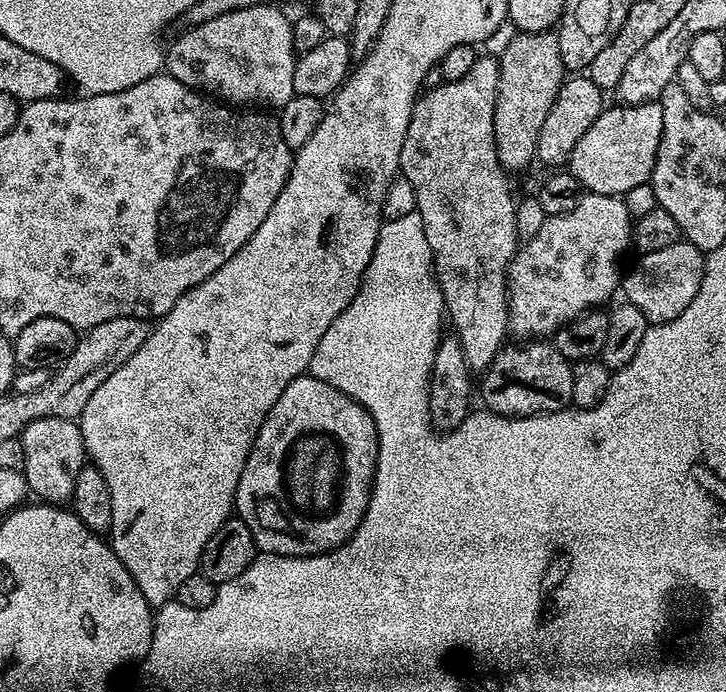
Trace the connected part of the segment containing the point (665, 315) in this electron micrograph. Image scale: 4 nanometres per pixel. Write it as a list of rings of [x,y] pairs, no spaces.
[[[679,242],[654,250],[653,253],[643,254],[639,259],[624,280],[623,299],[638,306],[649,324],[661,324],[678,318],[678,314],[682,314],[682,310],[686,310],[686,306],[694,302],[694,294],[698,294],[698,286],[702,286],[705,253],[693,244]]]

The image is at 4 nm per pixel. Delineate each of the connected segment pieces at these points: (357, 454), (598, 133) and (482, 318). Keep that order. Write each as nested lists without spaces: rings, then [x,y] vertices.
[[[305,374],[294,378],[294,382],[290,382],[290,386],[286,386],[286,390],[282,390],[278,402],[274,402],[274,406],[270,406],[270,414],[266,414],[262,426],[256,432],[252,449],[244,463],[242,478],[238,482],[234,512],[242,522],[246,522],[250,534],[256,539],[257,549],[261,553],[273,552],[279,556],[319,556],[345,544],[354,534],[354,530],[362,522],[366,506],[373,495],[372,475],[375,473],[376,424],[370,418],[370,414],[361,404],[354,402],[334,386],[330,386],[324,380],[314,378],[310,374]]]
[[[653,102],[615,107],[605,107],[594,126],[582,134],[566,168],[574,178],[578,178],[581,189],[603,196],[623,197],[634,186],[651,181],[658,142],[662,138],[662,106],[659,102]]]
[[[487,54],[481,55],[470,74],[466,74],[466,78],[461,80],[449,80],[438,86],[436,89],[427,90],[417,99],[416,105],[412,107],[412,117],[410,118],[410,126],[404,135],[404,145],[402,146],[402,154],[400,155],[400,172],[403,179],[410,182],[410,186],[414,186],[414,194],[416,195],[416,211],[419,212],[424,229],[426,230],[426,242],[430,242],[430,250],[432,251],[432,267],[436,269],[436,281],[440,284],[440,289],[444,295],[444,308],[446,316],[452,319],[452,324],[456,327],[454,336],[459,341],[462,354],[465,356],[465,362],[468,363],[468,371],[472,374],[483,374],[490,366],[490,362],[494,362],[494,358],[504,347],[506,337],[509,335],[508,327],[508,267],[514,258],[518,247],[518,237],[516,235],[516,206],[517,201],[512,200],[512,192],[508,189],[509,177],[506,175],[505,168],[500,165],[498,154],[495,150],[495,130],[494,130],[494,114],[495,114],[495,95],[498,94],[498,78],[499,78],[499,59]]]

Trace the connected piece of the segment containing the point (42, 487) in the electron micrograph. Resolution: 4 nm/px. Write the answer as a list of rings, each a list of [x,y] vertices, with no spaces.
[[[38,418],[24,427],[18,439],[26,454],[22,475],[28,483],[29,493],[41,501],[57,506],[71,501],[74,482],[86,463],[84,439],[79,423],[66,418]]]

